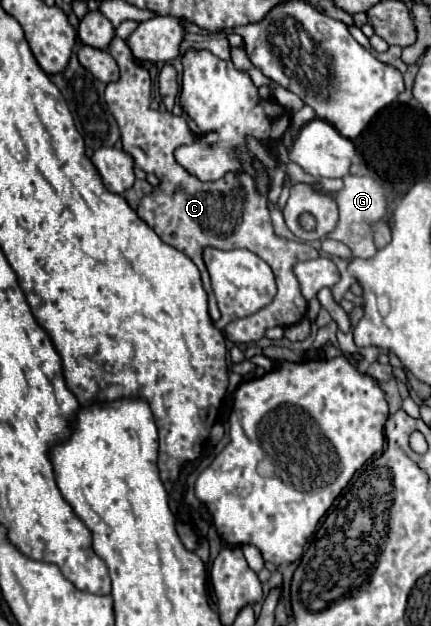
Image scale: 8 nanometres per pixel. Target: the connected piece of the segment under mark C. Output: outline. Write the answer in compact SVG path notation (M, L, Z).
M114 37L108 51L120 67L120 77L118 77L118 81L112 81L106 85L104 99L120 127L122 147L134 159L136 167L140 167L146 173L154 173L162 179L160 189L164 189L164 193L166 193L166 189L170 189L170 195L166 195L168 201L164 201L166 215L148 215L146 219L140 215L140 219L146 225L156 227L154 231L164 243L176 247L178 251L182 251L196 263L196 267L202 273L204 291L208 293L210 315L218 315L218 307L216 307L214 293L210 293L210 287L208 287L208 271L202 263L202 247L204 245L210 245L216 249L238 249L238 247L248 249L270 265L270 269L276 277L278 293L270 305L262 307L260 311L256 311L244 319L238 319L236 323L230 321L226 325L224 333L232 343L258 341L264 337L264 331L270 327L276 327L276 325L290 327L290 325L298 323L306 315L306 299L300 293L300 285L298 285L298 279L296 279L292 267L300 261L312 259L316 249L308 243L296 243L296 241L288 241L288 239L274 235L270 211L266 207L266 197L256 191L254 179L250 175L228 173L220 181L212 181L212 183L202 183L196 177L188 175L174 161L174 155L172 155L178 145L194 141L194 135L190 133L186 121L182 119L182 116L175 116L171 112L150 109L152 84L149 71L146 67L142 67L140 61L132 55L132 51L128 49L124 39Z

